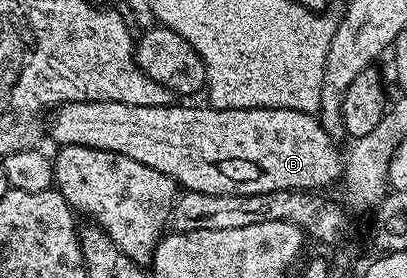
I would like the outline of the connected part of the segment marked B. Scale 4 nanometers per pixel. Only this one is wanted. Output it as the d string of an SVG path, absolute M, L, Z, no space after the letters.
M96 100L95 102L65 102L63 106L53 107L48 118L48 138L58 142L59 147L83 146L84 148L96 148L129 156L132 160L140 160L140 164L148 164L148 168L156 168L156 172L164 172L183 191L195 190L196 192L208 192L209 194L255 194L256 192L276 192L277 190L305 190L318 192L321 186L330 186L337 178L344 174L344 154L338 151L339 143L322 127L317 117L304 112L296 112L288 108L252 108L251 110L215 110L209 104L203 106L157 106L156 108L144 108L140 104L120 104L108 100Z

